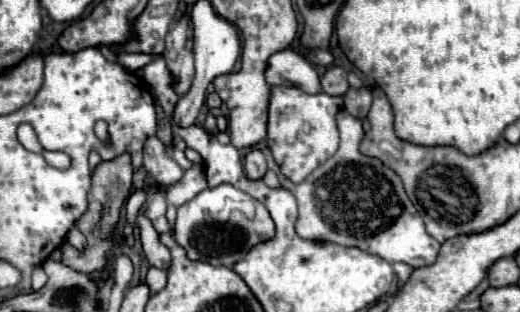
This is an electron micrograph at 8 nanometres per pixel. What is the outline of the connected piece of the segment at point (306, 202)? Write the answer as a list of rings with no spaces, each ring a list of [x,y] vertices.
[[[340,111],[336,123],[340,131],[338,151],[324,165],[314,169],[302,183],[288,181],[274,163],[270,149],[262,149],[268,161],[268,169],[278,175],[278,181],[284,189],[296,195],[300,209],[296,233],[304,239],[332,241],[344,247],[358,247],[390,263],[402,261],[412,267],[432,265],[438,257],[440,243],[426,233],[422,217],[410,203],[400,177],[392,169],[384,167],[378,159],[364,157],[362,163],[362,153],[358,151],[358,145],[364,137],[364,129],[358,119],[354,119],[346,111]]]

